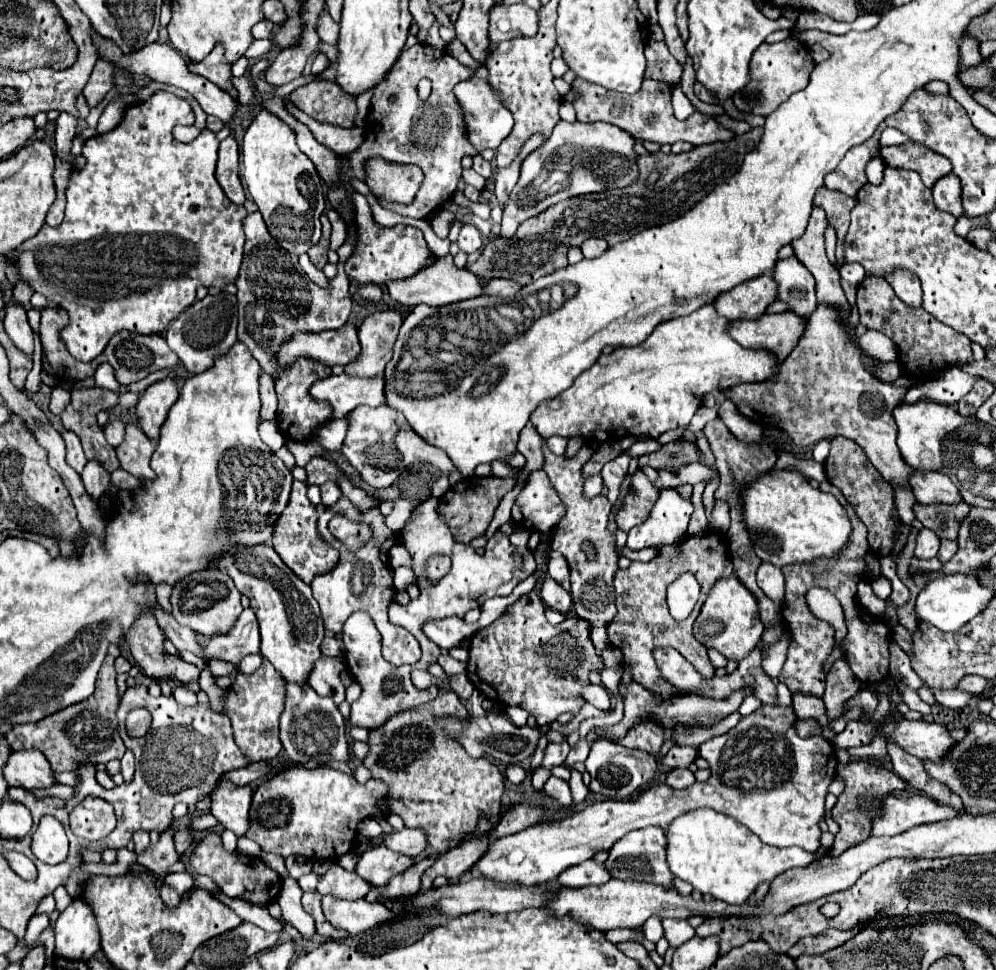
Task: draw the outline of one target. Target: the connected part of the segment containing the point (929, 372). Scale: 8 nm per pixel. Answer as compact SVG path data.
M866 276L857 290L856 305L860 311L860 323L866 325L866 329L876 329L888 335L898 351L900 351L900 363L904 369L908 369L908 375L918 383L924 379L932 379L956 359L972 361L972 349L970 339L966 335L960 335L952 327L946 327L938 319L934 319L930 313L926 313L922 307L910 307L902 303L889 283L883 277Z

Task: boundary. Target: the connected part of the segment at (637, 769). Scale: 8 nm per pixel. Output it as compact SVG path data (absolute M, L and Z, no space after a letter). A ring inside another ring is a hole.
M594 741L590 747L590 755L584 761L586 771L590 773L592 781L590 781L590 791L592 793L600 793L608 799L624 799L628 795L632 795L636 789L640 789L642 785L646 785L658 767L658 761L654 755L644 753L644 751L636 751L636 749L626 749L618 743L610 743L610 741Z

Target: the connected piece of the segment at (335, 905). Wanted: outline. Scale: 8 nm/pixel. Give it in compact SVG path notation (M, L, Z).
M322 897L322 911L330 915L330 923L338 929L346 929L350 935L362 933L366 929L372 929L378 923L384 923L392 917L396 917L394 911L390 911L386 905L368 903L366 899L356 901L342 901L336 897Z

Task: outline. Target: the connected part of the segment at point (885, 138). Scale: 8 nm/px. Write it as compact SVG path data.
M887 127L880 136L881 147L899 145L909 141L910 139L908 136L904 135L899 130L891 127Z

